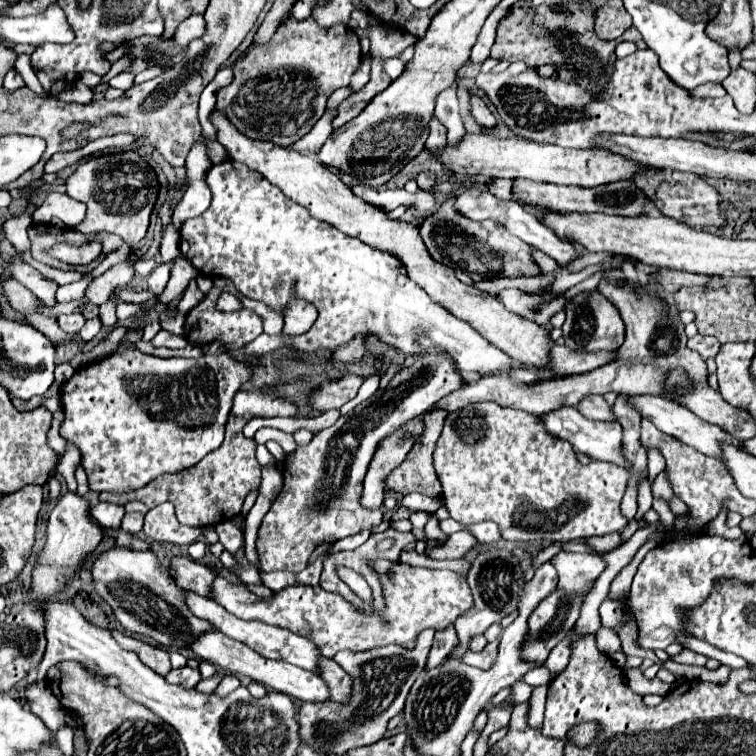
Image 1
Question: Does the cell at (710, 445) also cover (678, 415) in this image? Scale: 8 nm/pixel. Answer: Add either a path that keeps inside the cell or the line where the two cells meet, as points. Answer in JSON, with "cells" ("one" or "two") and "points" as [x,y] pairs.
{"cells":"one","points":[[695,432]]}

